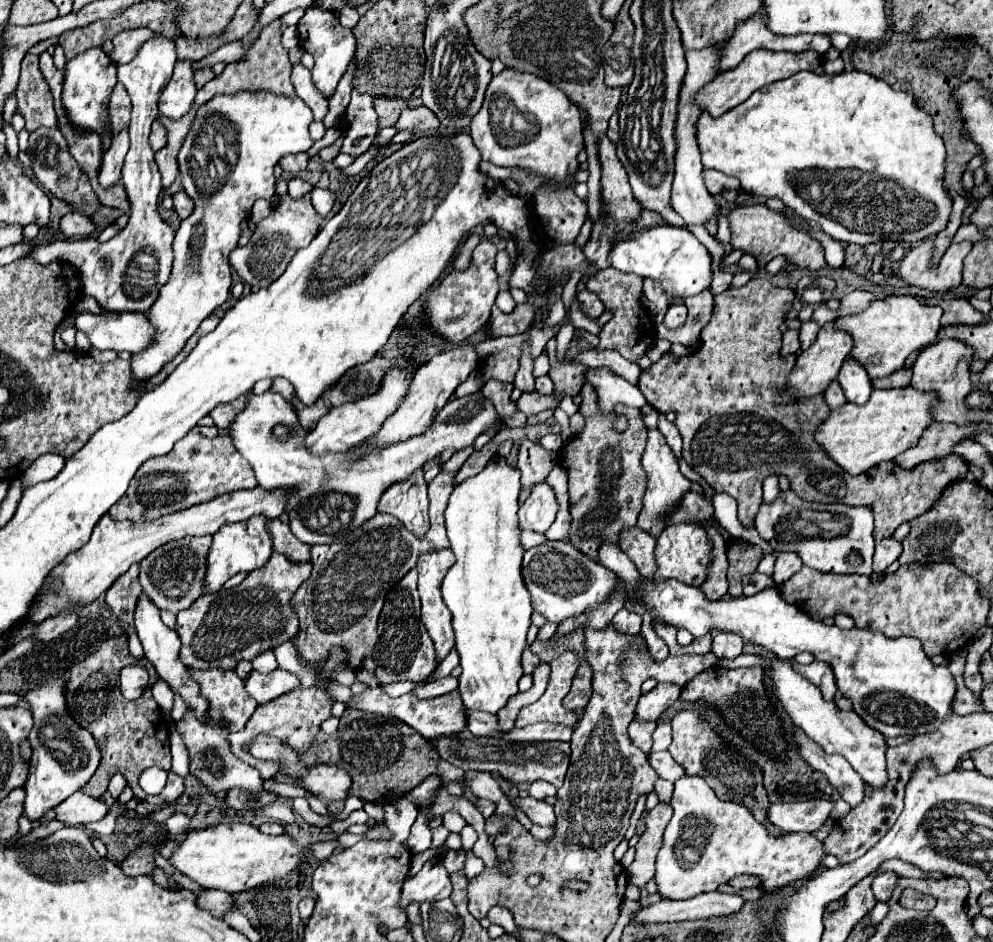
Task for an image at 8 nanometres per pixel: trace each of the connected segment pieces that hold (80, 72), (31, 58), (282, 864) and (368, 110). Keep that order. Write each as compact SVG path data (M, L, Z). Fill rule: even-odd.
M101 47L87 49L67 61L65 65L65 79L63 79L63 93L61 105L69 119L69 123L77 131L93 131L97 135L111 133L111 119L109 119L109 97L117 83L117 65L107 57Z
M27 53L21 63L21 77L17 85L19 111L25 117L25 129L33 133L39 127L57 127L57 115L49 85L39 73L39 57Z
M221 823L203 829L189 829L185 839L177 845L169 863L191 881L205 889L221 889L227 893L241 893L261 883L275 881L291 873L299 861L305 859L305 851L289 835L265 835L253 825L245 823Z
M353 91L351 103L343 117L345 137L343 137L341 153L361 155L369 149L371 141L377 135L377 115L373 103L375 103L373 97L365 97Z

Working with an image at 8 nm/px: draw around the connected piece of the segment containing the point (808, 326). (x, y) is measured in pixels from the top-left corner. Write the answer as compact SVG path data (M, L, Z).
M805 321L805 323L801 325L801 335L799 335L801 351L805 351L805 349L809 349L809 345L813 345L813 341L815 341L817 333L819 333L817 323L813 323L813 321Z

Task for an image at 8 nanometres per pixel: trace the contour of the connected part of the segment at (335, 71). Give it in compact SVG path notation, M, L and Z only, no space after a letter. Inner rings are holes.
M311 7L311 9L305 11L305 15L301 17L301 21L299 21L299 25L297 25L299 45L315 57L315 67L311 69L313 85L319 89L319 93L321 93L325 99L329 99L329 97L335 93L335 89L337 89L337 85L339 85L343 73L347 71L347 65L351 63L351 59L353 59L353 55L355 55L355 37L353 37L353 33L351 33L351 29L341 27L341 23L339 23L339 19L337 19L335 13L327 13L327 17L321 19L317 25L309 25L309 27L307 27L307 15L309 15L309 19L313 19L313 17L311 17L311 11L323 11L323 9Z

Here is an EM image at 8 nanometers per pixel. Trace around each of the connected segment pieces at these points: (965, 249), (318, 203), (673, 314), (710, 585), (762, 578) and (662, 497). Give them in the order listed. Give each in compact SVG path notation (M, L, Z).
M923 241L917 247L913 247L899 263L899 269L895 275L905 281L907 285L923 287L931 293L945 293L961 285L961 267L963 259L971 251L973 243L953 243L947 253L943 255L943 261L937 269L931 269L931 249L933 241Z
M315 187L315 189L311 191L311 197L313 197L313 207L315 207L315 211L317 211L321 217L327 217L327 213L333 209L335 193L329 191L329 189L319 189L319 187Z
M673 303L671 309L667 311L663 323L665 323L669 329L675 329L675 327L683 325L685 319L687 319L687 307L685 307L683 303Z
M707 527L711 539L715 541L715 565L711 565L711 577L701 585L705 599L719 601L727 593L727 541L719 537L719 533L711 527Z
M753 573L753 575L745 575L743 577L743 595L749 597L749 595L757 595L759 591L767 589L767 587L777 587L775 581L767 575L761 575L761 573Z
M647 429L647 447L645 447L645 453L643 453L641 465L643 465L645 473L647 473L647 491L645 491L643 511L641 511L641 515L639 515L637 527L643 529L643 531L647 531L649 535L657 537L657 535L663 531L665 515L671 513L671 509L675 509L675 507L679 505L683 493L687 493L687 491L703 493L703 489L701 489L699 483L689 481L689 479L679 471L679 465L677 465L677 457L675 457L675 453L671 451L671 447L667 445L665 437L663 437L657 429Z

